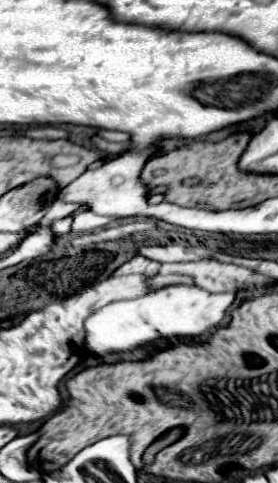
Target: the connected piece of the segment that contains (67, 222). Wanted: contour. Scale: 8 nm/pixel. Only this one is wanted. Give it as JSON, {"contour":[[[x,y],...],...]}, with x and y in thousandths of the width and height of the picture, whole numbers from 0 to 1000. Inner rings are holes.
{"contour":[[[237,447],[237,451],[216,451],[216,455],[194,455],[187,464],[180,464],[180,476],[187,476],[187,484],[194,489],[230,489],[230,484],[245,484],[252,480],[252,468],[259,468],[259,447]]]}

